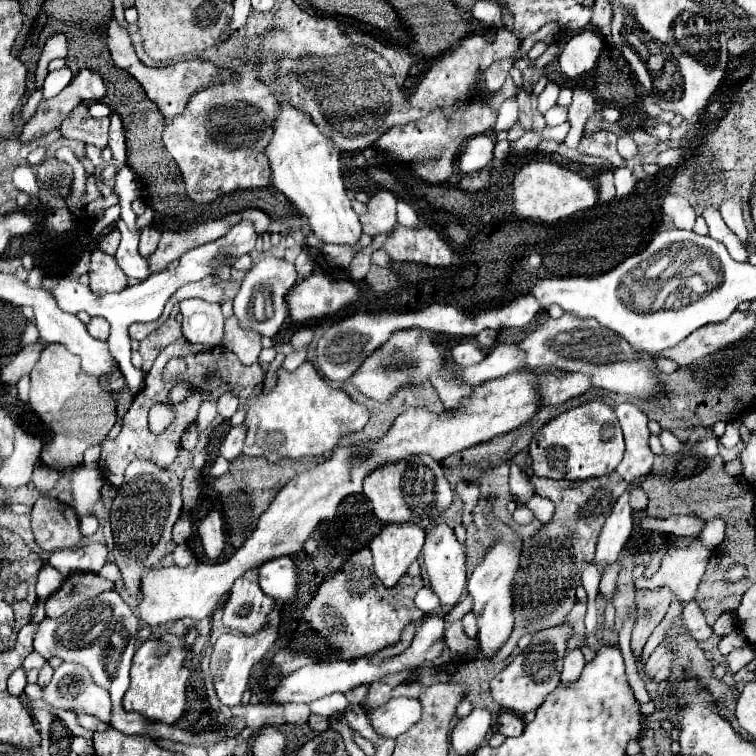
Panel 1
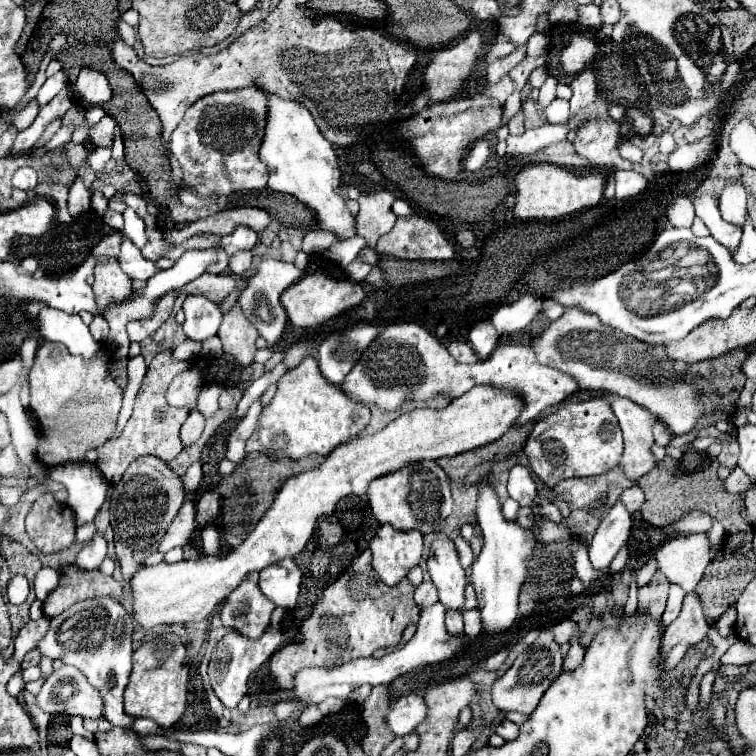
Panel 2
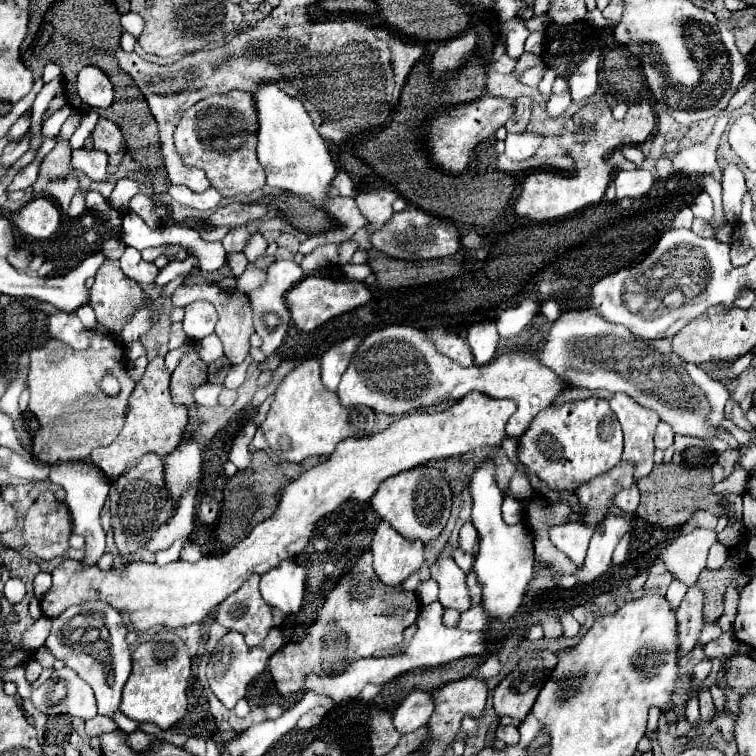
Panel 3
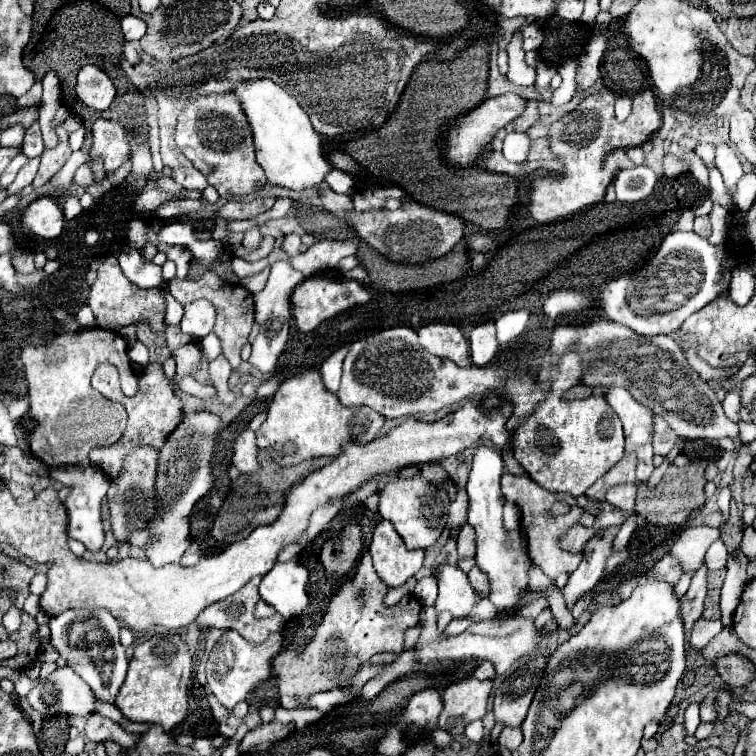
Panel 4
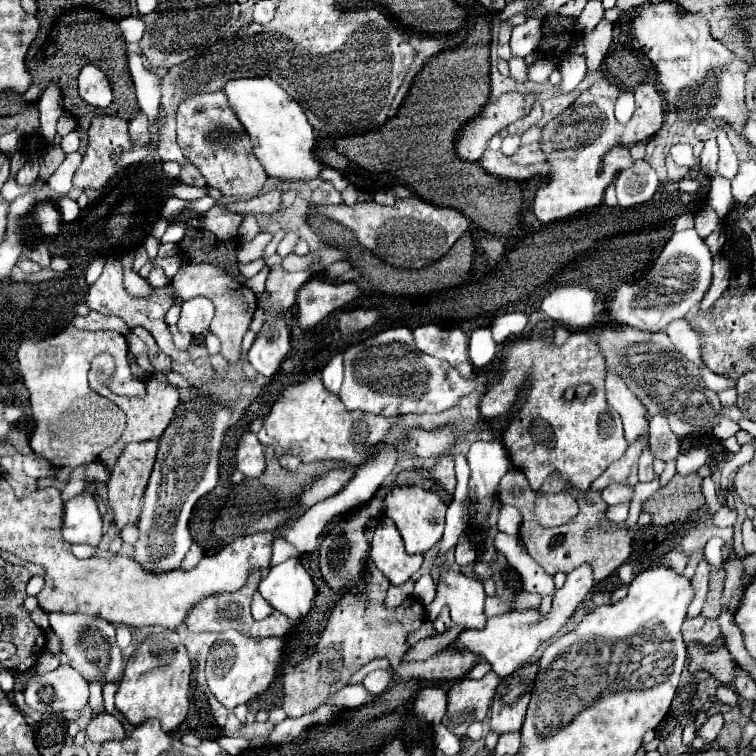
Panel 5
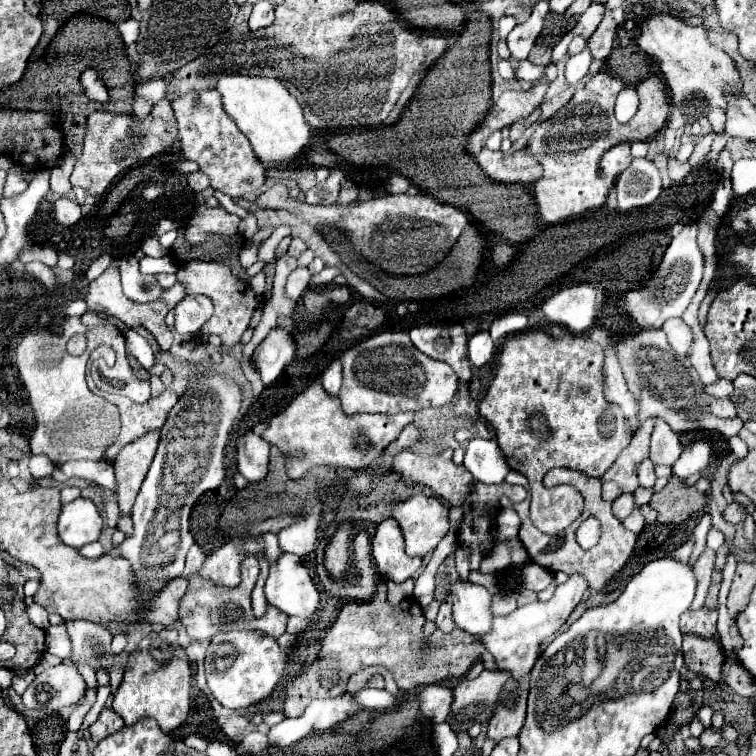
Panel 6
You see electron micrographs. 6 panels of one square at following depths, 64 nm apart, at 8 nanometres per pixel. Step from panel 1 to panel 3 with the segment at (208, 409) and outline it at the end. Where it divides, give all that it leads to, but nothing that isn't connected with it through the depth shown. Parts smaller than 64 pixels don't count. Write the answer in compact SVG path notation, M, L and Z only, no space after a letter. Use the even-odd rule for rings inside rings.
M206 382L206 384L200 384L192 390L192 396L198 404L202 406L216 406L218 404L218 394L220 394L220 386L212 384L212 382Z

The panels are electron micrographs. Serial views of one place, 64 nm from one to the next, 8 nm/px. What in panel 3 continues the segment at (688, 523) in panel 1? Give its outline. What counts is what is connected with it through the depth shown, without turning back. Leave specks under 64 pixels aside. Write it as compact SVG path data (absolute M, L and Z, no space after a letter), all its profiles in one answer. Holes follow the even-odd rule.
M706 510L696 512L694 520L696 520L698 528L716 528L716 524L718 524L718 518L712 512L706 512Z

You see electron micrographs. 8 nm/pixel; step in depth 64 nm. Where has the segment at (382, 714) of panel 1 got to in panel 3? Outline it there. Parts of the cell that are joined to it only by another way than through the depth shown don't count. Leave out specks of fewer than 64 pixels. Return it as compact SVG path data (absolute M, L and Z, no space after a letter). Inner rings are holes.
M414 690L400 702L392 720L394 720L394 726L400 734L408 734L420 726L426 726L432 712L434 712L432 696L428 692Z

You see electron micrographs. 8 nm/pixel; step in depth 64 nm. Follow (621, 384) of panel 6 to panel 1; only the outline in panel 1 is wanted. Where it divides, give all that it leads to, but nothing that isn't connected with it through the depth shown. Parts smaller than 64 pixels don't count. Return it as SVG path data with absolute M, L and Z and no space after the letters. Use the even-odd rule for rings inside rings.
M622 402L614 406L614 412L620 420L624 440L626 440L626 454L618 464L616 472L626 482L634 482L636 478L650 474L650 468L654 462L654 454L648 446L648 438L650 438L648 416L630 402Z

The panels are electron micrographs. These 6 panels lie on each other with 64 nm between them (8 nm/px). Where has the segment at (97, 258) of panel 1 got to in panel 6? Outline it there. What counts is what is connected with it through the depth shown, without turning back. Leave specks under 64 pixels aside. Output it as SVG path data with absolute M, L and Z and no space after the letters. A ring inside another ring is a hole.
M114 262L100 278L96 278L94 282L90 282L90 290L88 290L88 294L86 294L86 304L88 304L88 310L92 310L92 312L98 312L98 314L102 314L102 316L108 316L108 314L110 314L110 316L120 318L128 328L136 328L136 326L146 328L146 330L156 338L156 342L160 344L160 348L162 348L162 350L168 350L170 344L172 344L172 332L166 328L164 316L166 316L166 314L174 308L174 304L180 302L184 296L186 296L186 286L178 282L174 288L166 290L160 300L154 300L154 302L148 302L148 304L132 302L132 300L128 300L128 298L124 296L124 292L122 292L120 270L118 270L118 266L116 266L116 262Z

